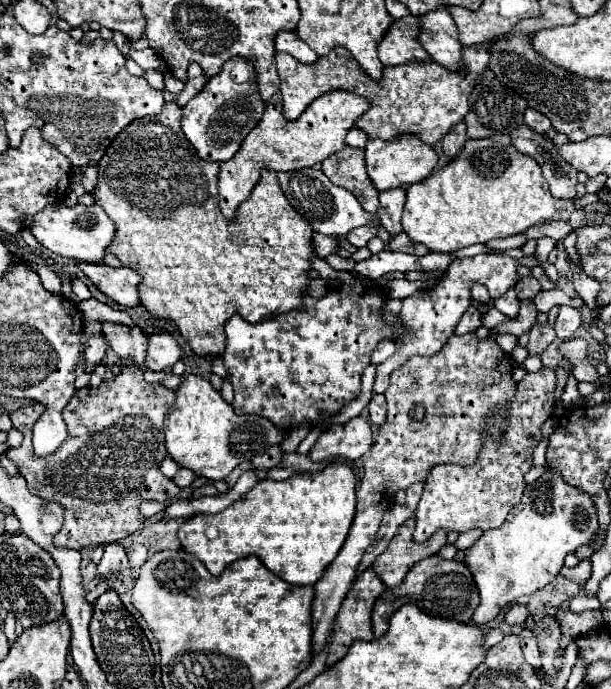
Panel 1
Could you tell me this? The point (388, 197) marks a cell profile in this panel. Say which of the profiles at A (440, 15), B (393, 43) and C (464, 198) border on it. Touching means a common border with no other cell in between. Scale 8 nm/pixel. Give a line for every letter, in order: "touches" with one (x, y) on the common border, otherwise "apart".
A: apart
B: apart
C: touches (403, 209)

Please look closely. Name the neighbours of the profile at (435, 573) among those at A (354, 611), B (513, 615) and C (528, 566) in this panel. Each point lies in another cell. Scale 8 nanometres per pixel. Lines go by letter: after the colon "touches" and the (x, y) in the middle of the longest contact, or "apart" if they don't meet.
A: touches (371, 613)
B: apart
C: touches (475, 586)

